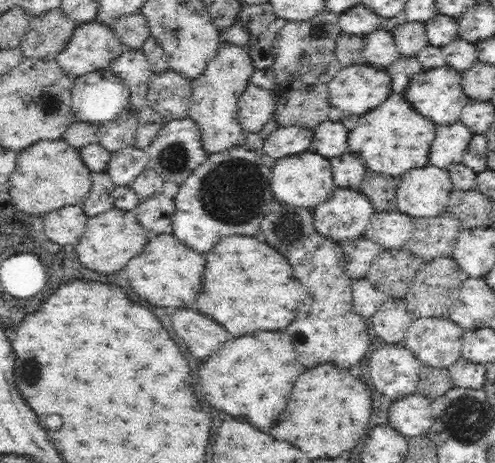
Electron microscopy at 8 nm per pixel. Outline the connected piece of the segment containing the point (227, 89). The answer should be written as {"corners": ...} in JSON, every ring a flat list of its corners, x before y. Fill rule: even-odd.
{"corners":[[221,45,216,59,204,68,200,77,192,81,193,92,188,106,189,117,196,123,200,146,207,155,240,148,246,131,241,125,238,113,238,97,249,83,252,74,250,55,234,45]]}

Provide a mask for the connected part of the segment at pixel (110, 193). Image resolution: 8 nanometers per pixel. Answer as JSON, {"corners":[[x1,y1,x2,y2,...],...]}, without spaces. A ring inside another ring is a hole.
{"corners":[[91,171,91,189,89,197,82,203,82,210,88,218,97,214,104,214,114,208,115,184,112,183,108,173]]}

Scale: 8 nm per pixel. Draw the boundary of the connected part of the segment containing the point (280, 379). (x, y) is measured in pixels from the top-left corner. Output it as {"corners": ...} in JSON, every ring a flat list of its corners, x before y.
{"corners":[[256,332,230,340,218,352,214,352,200,366,198,384,200,392,214,408,250,422,268,434,286,408,298,376,300,370,296,364,296,348,290,336,286,332]]}

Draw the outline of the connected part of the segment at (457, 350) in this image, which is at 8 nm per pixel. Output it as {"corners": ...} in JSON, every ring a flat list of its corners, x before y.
{"corners":[[415,318,408,328,404,345,422,364,442,368,461,357,464,329,450,319]]}

